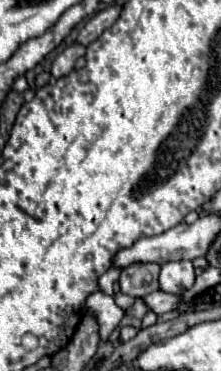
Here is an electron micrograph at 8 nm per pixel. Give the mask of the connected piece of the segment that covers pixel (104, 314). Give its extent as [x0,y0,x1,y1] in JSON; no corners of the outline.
[87,291,125,341]

